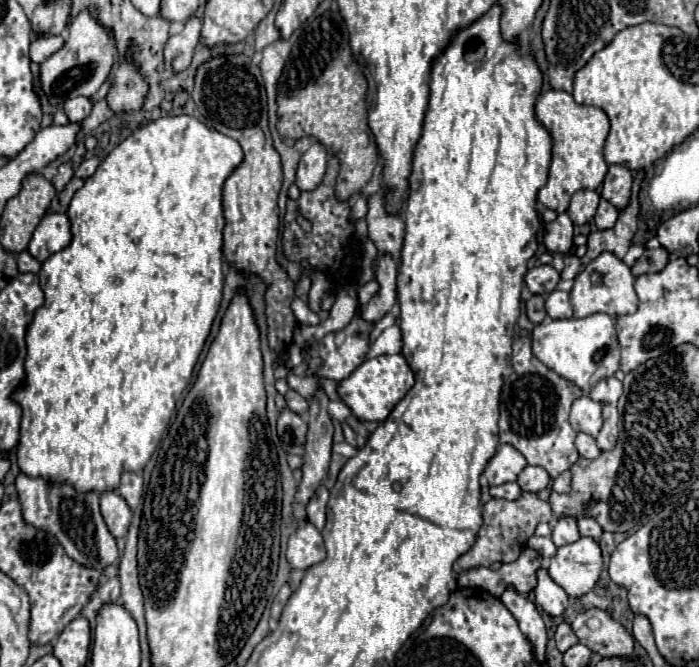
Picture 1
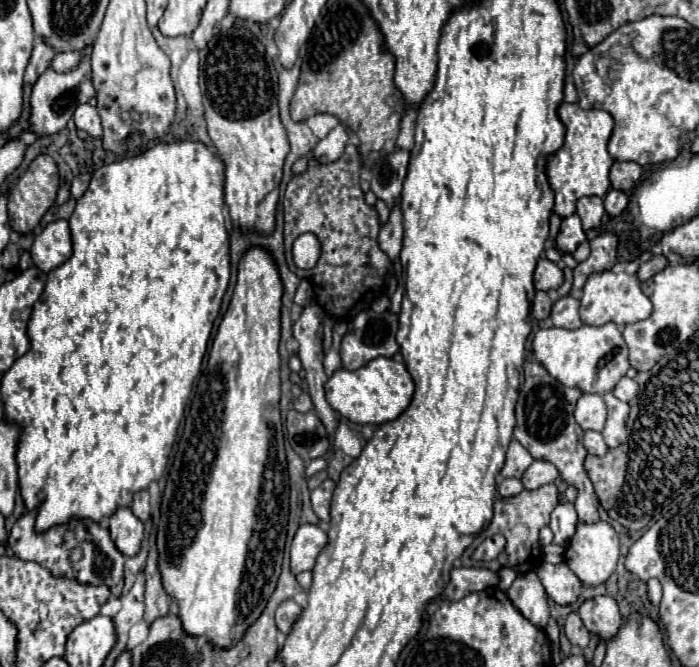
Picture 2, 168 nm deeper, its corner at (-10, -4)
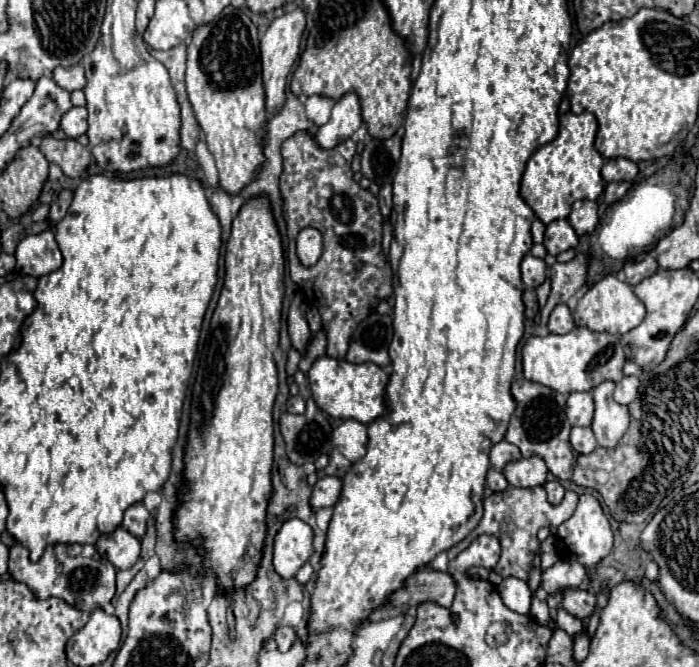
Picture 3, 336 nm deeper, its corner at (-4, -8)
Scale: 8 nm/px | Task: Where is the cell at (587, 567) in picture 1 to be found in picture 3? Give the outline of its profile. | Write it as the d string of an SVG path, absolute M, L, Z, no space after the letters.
M583 493L579 495L579 503L577 503L577 509L575 513L557 527L557 539L559 539L559 545L561 545L561 557L563 555L569 555L569 557L575 557L581 565L585 565L587 569L589 567L595 567L605 555L611 553L613 549L613 533L611 533L611 527L609 527L609 521L599 505L599 501L589 495L589 493Z

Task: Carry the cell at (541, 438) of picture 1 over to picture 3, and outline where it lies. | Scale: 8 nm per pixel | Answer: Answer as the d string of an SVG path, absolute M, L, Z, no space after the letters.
M515 379L511 385L511 395L517 403L517 409L509 421L509 429L505 433L505 441L517 445L523 453L523 457L537 455L547 463L547 469L557 479L571 479L573 465L575 465L575 453L569 443L569 431L571 425L565 417L565 401L567 397L545 387L539 383L531 383L527 379Z

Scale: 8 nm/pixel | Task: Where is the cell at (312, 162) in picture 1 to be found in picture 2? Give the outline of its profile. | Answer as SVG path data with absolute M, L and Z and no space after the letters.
M337 125L325 139L321 139L317 143L317 147L313 149L313 157L315 161L319 161L321 165L327 165L331 161L337 161L345 149L345 143L347 143L349 135L347 135L347 129L343 125Z

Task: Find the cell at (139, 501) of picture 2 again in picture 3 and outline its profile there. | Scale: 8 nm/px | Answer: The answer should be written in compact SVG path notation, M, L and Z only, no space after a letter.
M135 503L135 505L131 505L131 507L125 511L125 517L123 517L121 527L127 529L131 535L135 535L135 537L141 539L141 537L145 535L147 519L149 519L149 511L145 509L145 505L143 505L143 503Z

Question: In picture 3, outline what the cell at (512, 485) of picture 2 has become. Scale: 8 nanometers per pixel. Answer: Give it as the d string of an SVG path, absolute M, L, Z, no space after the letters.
M489 469L489 473L487 473L487 487L491 489L491 491L505 491L507 489L507 479L505 479L505 475L501 473L501 471L497 471L497 469Z

